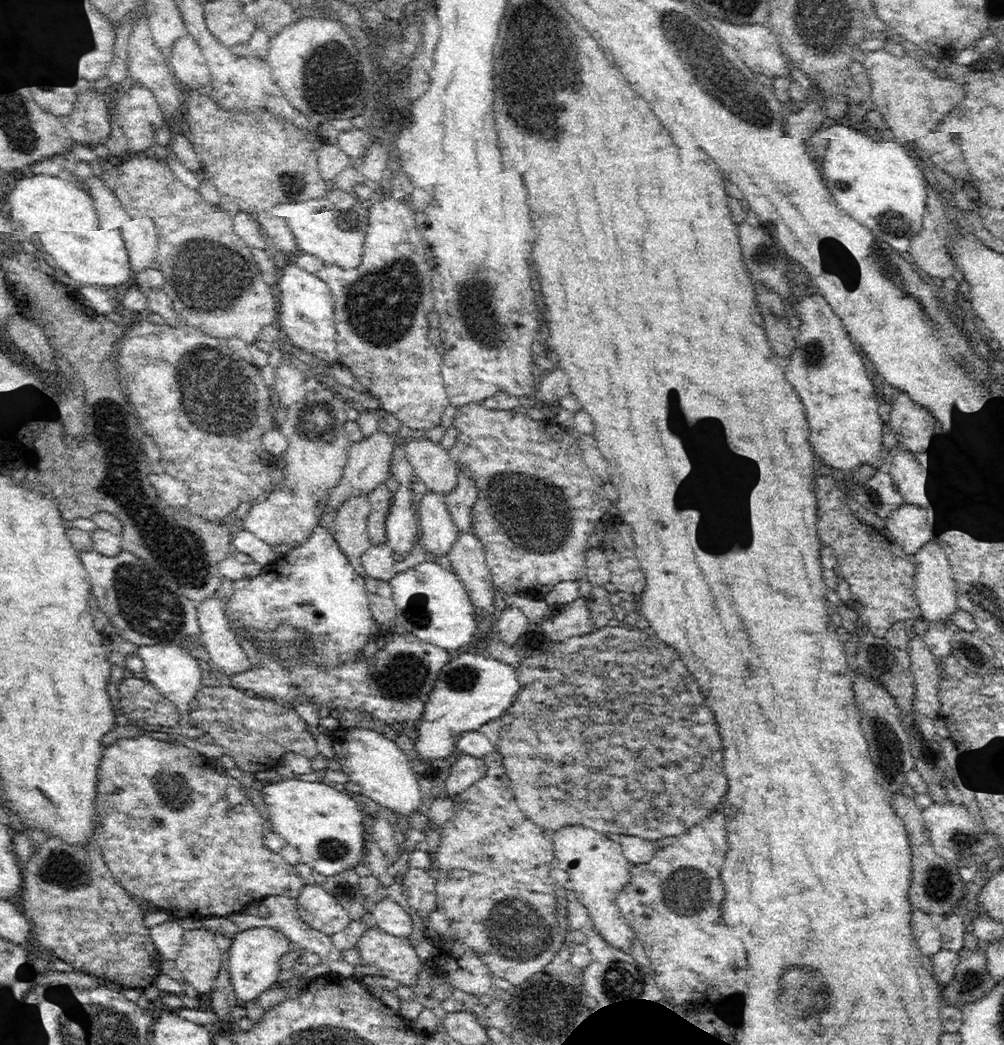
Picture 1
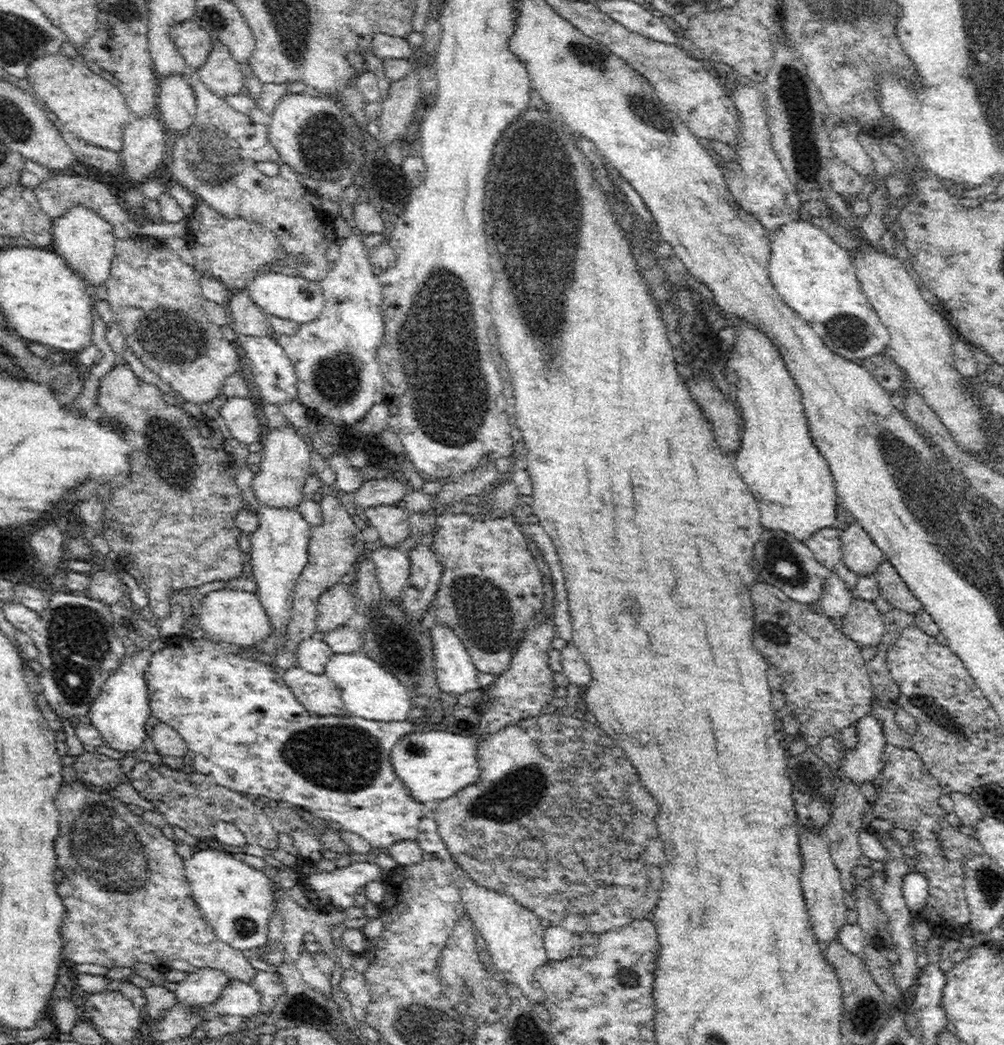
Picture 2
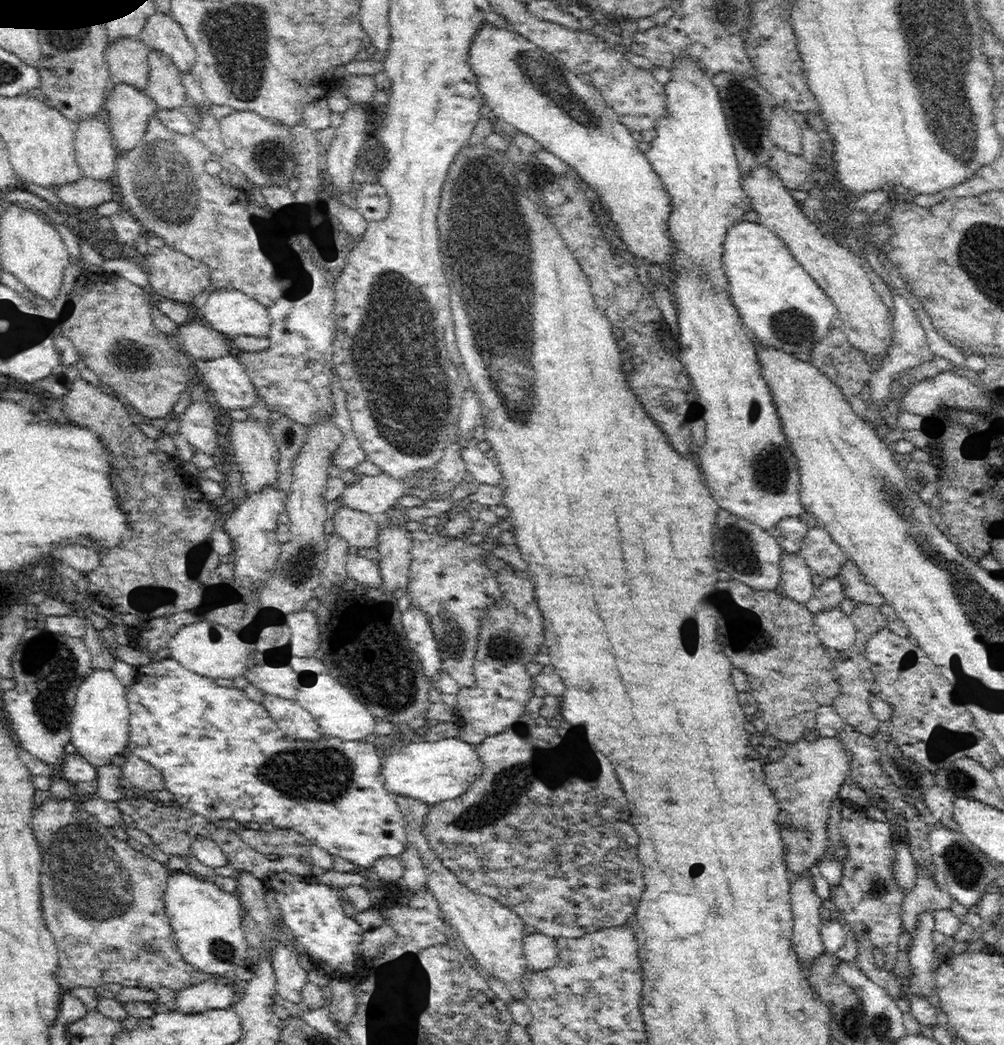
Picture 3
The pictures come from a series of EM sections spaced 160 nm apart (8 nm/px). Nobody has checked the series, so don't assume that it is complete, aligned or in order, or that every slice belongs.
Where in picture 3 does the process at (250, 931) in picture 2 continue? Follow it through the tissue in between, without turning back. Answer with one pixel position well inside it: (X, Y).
(208, 923)

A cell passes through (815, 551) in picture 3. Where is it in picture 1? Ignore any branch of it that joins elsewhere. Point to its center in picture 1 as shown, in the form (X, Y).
(913, 422)

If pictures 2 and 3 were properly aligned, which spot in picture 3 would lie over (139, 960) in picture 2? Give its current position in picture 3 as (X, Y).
(123, 987)

